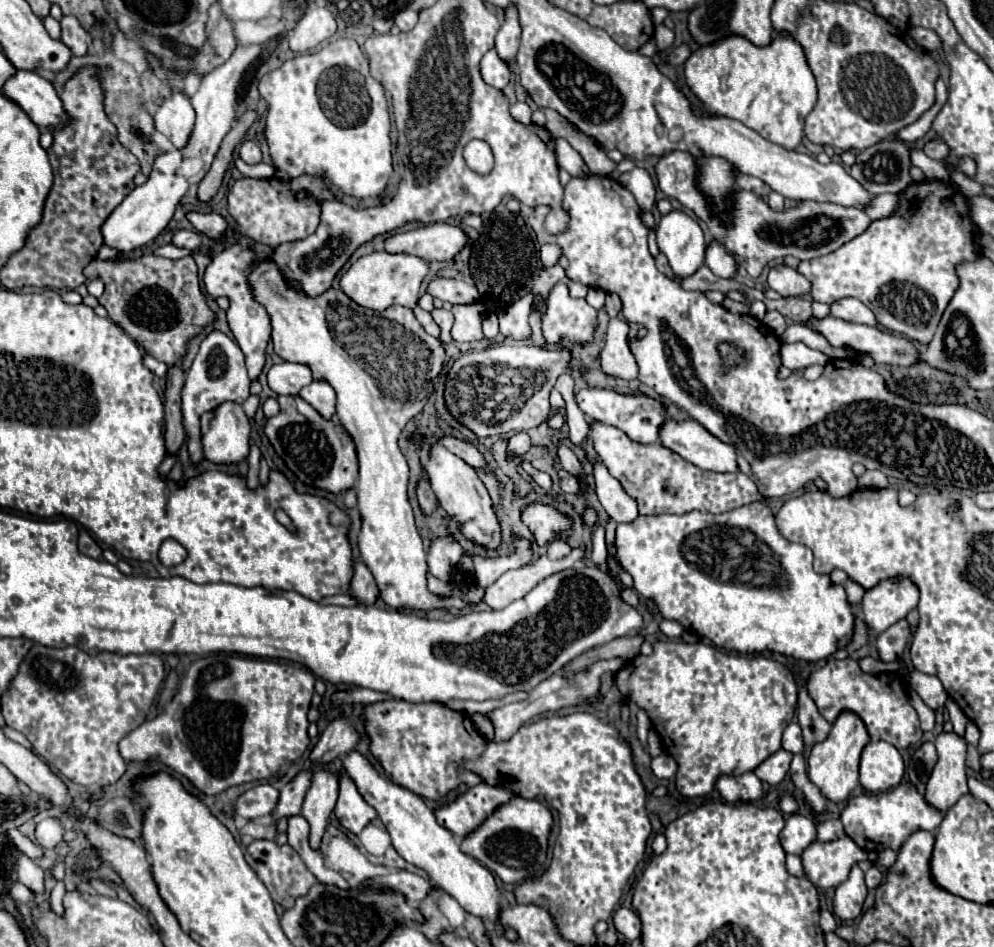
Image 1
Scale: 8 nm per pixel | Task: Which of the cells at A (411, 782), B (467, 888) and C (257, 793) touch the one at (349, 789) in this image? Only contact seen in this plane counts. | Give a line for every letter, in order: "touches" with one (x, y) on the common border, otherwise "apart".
A: apart
B: touches (361, 794)
C: apart

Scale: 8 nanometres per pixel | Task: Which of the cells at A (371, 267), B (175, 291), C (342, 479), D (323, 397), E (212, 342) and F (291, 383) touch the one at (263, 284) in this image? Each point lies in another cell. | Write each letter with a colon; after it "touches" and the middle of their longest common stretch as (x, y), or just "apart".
A: touches (368, 307)
B: apart
C: touches (355, 452)
D: touches (333, 391)
E: apart
F: touches (304, 364)

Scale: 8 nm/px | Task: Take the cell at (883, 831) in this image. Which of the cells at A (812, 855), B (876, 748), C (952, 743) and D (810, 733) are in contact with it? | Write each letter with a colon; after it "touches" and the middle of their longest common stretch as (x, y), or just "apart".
A: touches (857, 843)
B: touches (887, 790)
C: touches (931, 804)
D: apart

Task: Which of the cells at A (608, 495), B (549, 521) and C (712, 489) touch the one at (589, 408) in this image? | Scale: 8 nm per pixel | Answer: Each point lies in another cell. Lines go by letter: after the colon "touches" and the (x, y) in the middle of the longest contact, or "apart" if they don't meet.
A: apart
B: apart
C: touches (625, 433)

